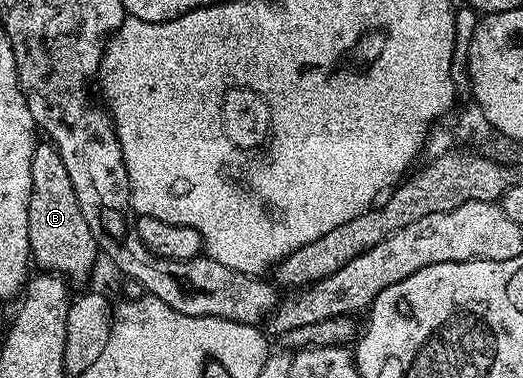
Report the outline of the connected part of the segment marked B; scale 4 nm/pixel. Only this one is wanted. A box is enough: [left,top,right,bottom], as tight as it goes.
[29,143,99,282]

